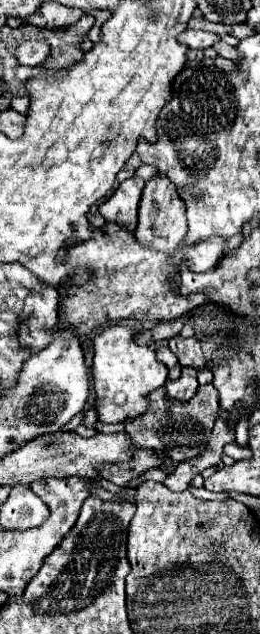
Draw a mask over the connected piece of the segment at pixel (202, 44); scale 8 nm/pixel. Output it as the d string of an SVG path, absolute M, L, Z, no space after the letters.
M186 29L180 35L180 43L188 45L190 49L206 49L212 47L214 43L218 43L220 37L216 33L208 33L208 31L196 31L196 29Z

